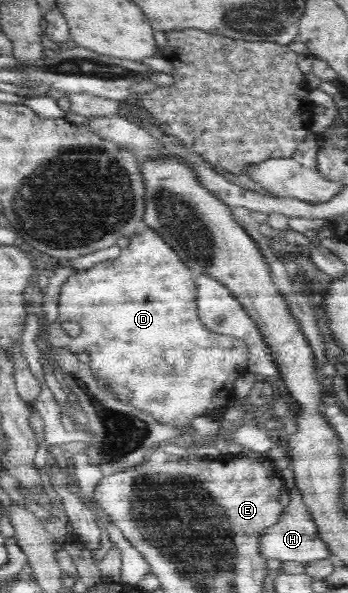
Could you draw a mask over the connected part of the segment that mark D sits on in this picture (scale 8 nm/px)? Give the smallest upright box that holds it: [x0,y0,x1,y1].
[48,226,250,432]

